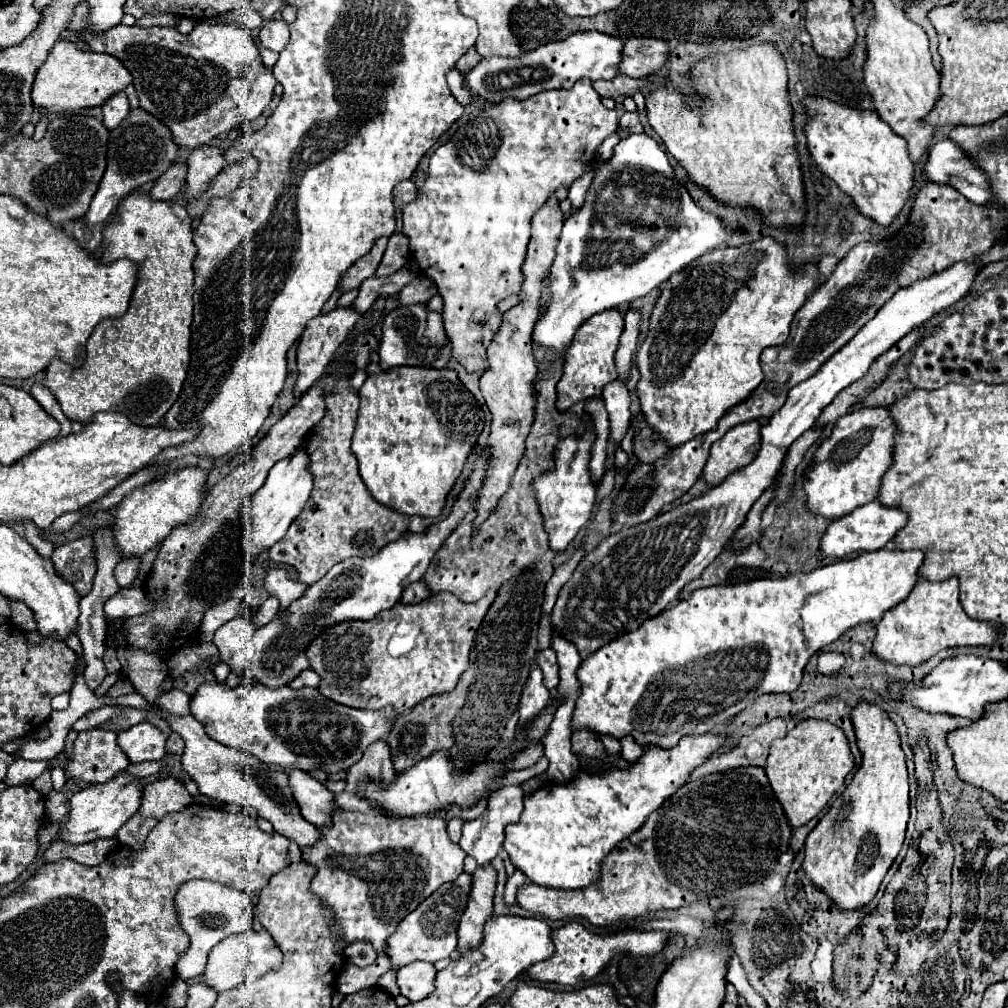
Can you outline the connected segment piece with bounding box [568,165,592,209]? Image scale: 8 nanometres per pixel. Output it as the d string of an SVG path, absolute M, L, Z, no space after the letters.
M592 165L588 167L588 173L584 173L584 177L580 177L580 181L576 181L576 185L569 188L568 199L574 209L578 209L584 203L584 195L590 183L592 183Z

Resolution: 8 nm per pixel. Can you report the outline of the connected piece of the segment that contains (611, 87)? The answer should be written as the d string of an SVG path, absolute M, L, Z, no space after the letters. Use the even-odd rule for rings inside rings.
M614 77L612 81L602 81L602 83L594 83L594 89L598 91L598 95L602 97L628 97L632 95L636 89L642 89L646 83L640 79L630 79L630 77Z

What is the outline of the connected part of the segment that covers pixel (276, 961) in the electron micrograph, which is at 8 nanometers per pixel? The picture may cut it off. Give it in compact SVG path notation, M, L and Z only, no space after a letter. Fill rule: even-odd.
M244 931L240 935L232 935L224 941L220 941L208 955L208 965L204 971L204 983L214 987L216 991L228 991L238 987L244 981L256 981L258 977L262 977L264 973L270 971L278 971L282 965L282 953L280 947L276 945L274 937L266 931Z

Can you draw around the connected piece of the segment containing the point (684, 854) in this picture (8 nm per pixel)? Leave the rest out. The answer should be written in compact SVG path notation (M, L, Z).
M762 767L726 769L726 771L712 773L712 775L706 775L706 777L700 777L696 781L688 781L686 785L682 785L656 813L652 813L652 817L648 817L648 821L636 833L632 833L632 837L628 837L628 841L624 841L624 845L620 845L620 849L612 851L612 857L608 857L608 865L604 867L604 877L600 877L600 881L596 885L588 885L588 889L546 889L546 887L536 885L536 883L526 883L526 885L520 887L518 895L516 895L516 901L524 909L528 909L530 913L538 913L538 915L542 915L546 919L568 919L568 917L574 915L574 917L588 919L596 927L608 927L612 923L632 921L636 917L650 915L650 913L656 913L656 911L680 909L680 907L686 907L690 903L696 903L696 901L702 901L702 899L710 899L710 897L716 897L716 895L724 895L724 893L736 891L736 889L740 889L744 885L762 881L774 869L774 865L778 863L778 857L788 851L790 837L792 837L792 825L788 823L788 817L786 817L780 801L776 799L774 791L772 791L772 787L768 783L768 777L764 773L764 769Z

